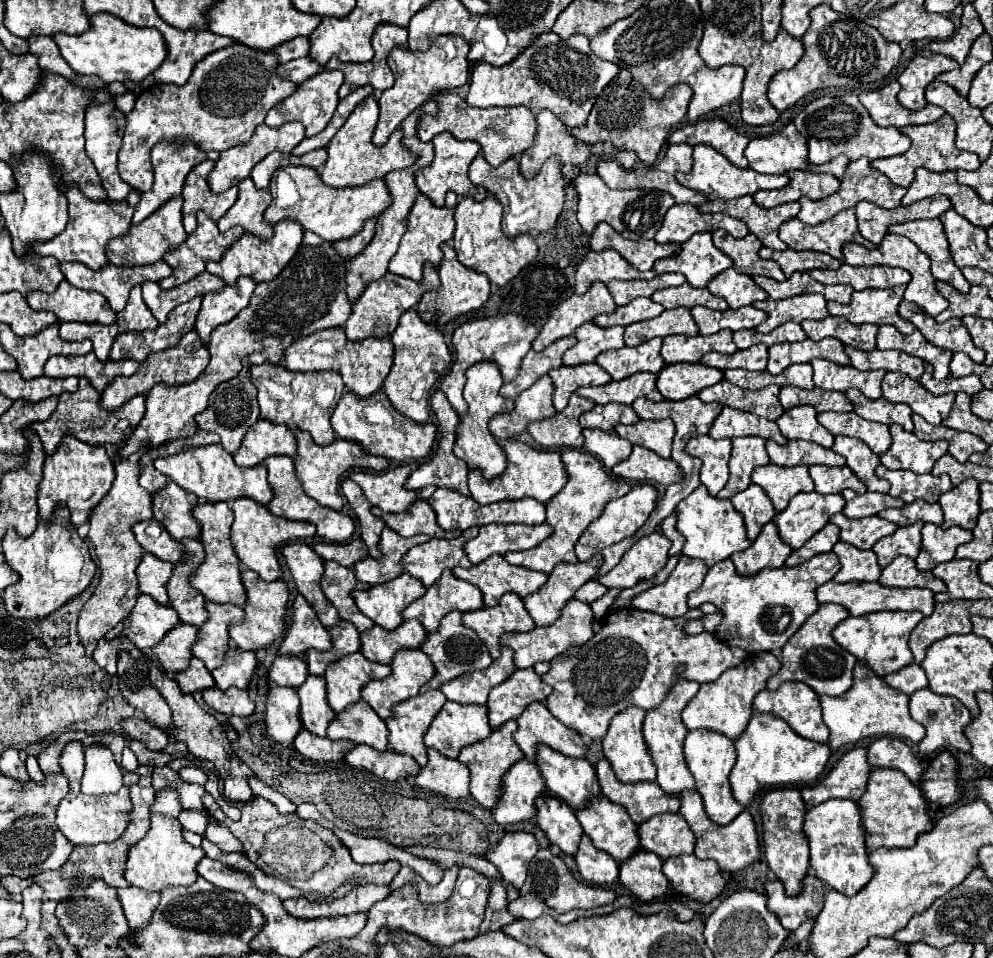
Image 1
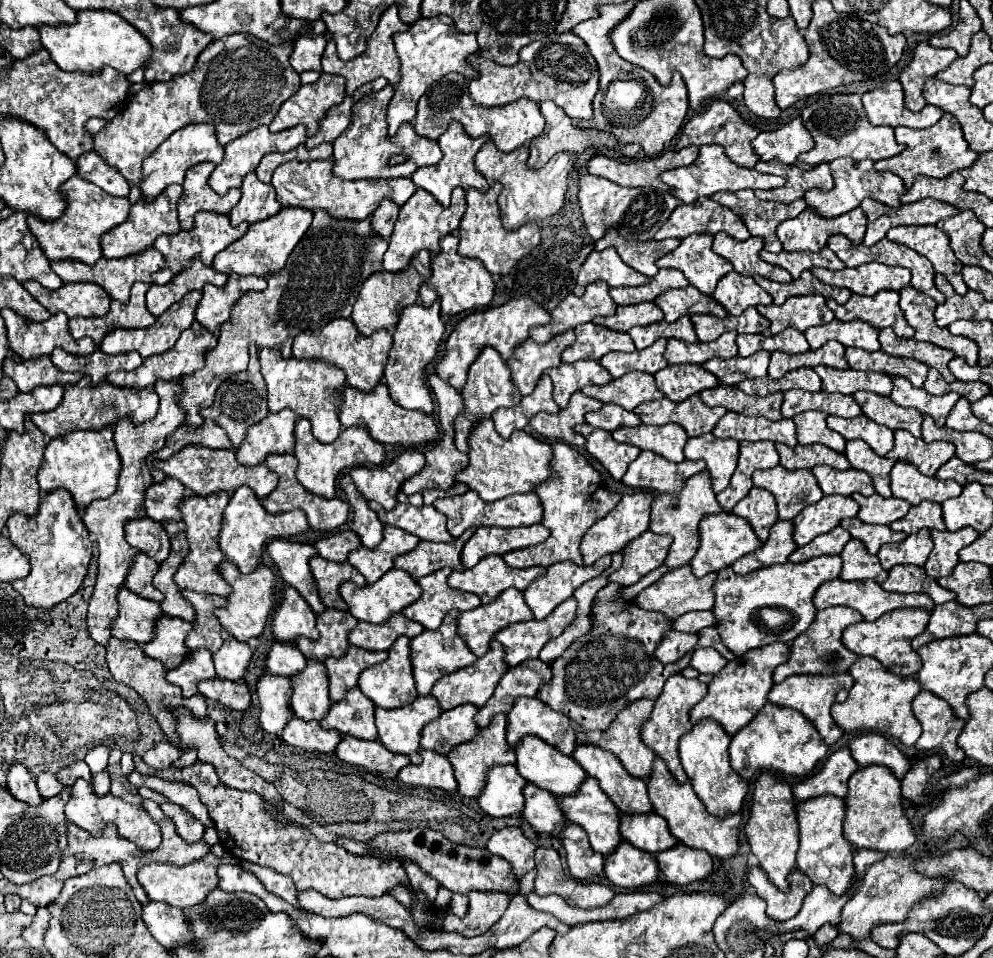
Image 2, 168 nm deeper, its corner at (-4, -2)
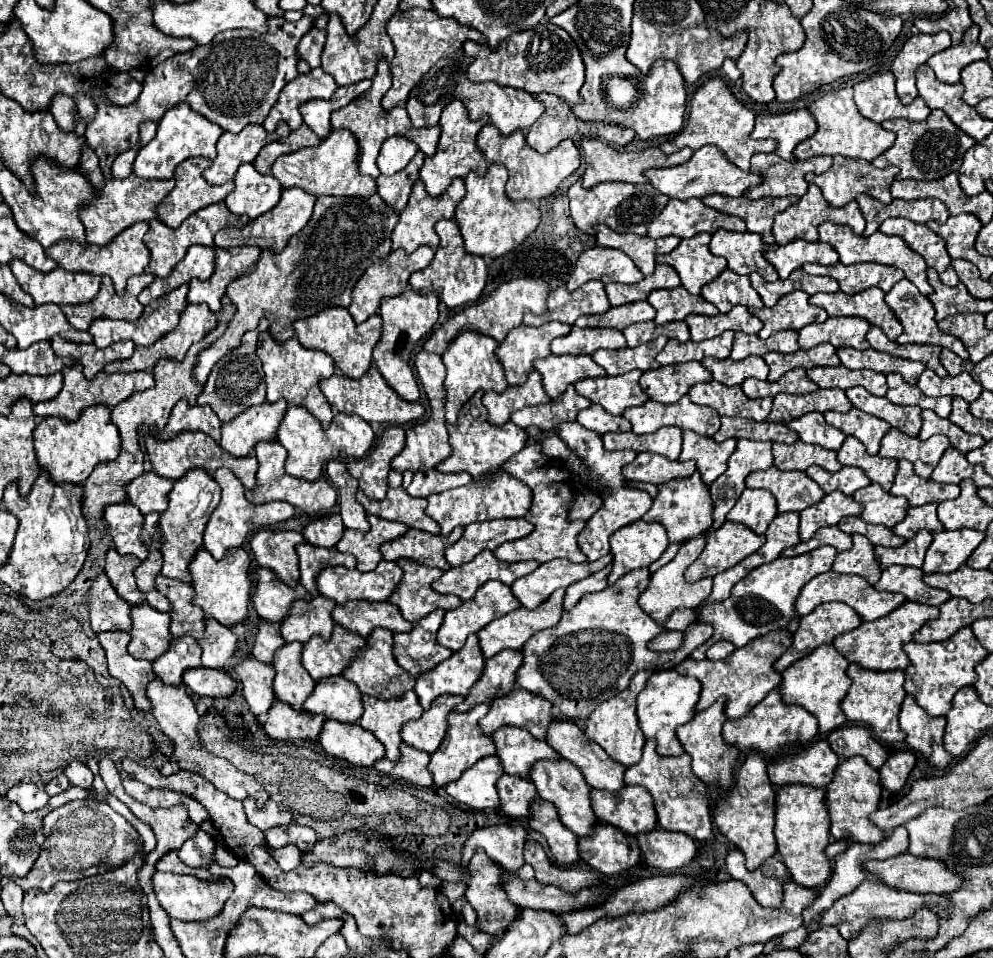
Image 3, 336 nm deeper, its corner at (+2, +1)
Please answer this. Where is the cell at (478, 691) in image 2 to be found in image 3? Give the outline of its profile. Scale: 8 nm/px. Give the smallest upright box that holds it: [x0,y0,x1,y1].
[415,635,485,709]

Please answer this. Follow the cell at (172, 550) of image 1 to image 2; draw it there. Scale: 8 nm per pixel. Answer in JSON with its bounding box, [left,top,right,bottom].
[125,518,171,562]

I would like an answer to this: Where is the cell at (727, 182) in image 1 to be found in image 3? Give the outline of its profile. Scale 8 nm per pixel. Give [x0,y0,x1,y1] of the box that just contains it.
[645,145,761,199]

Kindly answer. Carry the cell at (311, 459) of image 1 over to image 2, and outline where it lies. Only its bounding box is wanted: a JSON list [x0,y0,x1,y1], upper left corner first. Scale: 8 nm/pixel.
[293,418,385,500]

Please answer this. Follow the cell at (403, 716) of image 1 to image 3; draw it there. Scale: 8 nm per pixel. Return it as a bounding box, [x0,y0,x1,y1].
[359,691,423,761]

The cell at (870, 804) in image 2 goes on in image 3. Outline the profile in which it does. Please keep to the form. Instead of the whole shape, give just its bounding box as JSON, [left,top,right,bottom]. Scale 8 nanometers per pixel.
[825,757,885,845]

